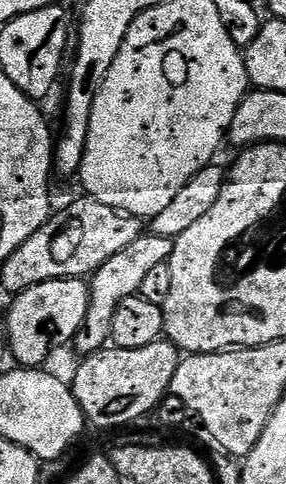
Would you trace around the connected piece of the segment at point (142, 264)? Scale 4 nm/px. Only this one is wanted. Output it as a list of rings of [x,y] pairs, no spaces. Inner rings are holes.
[[[143,234],[127,250],[121,250],[103,264],[98,272],[93,273],[89,284],[89,310],[85,324],[77,333],[75,348],[81,354],[100,352],[111,340],[111,322],[115,318],[115,310],[119,302],[123,302],[129,296],[138,295],[143,286],[143,278],[147,278],[147,273],[154,266],[166,263],[169,255],[173,252],[173,241],[155,236]]]

